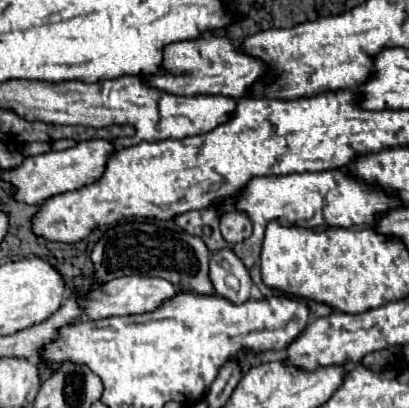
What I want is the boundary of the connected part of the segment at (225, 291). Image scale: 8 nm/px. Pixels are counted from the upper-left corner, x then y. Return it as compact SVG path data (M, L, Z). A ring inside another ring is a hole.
M222 249L210 257L210 279L216 293L230 299L230 303L242 305L250 299L252 279L232 249Z

